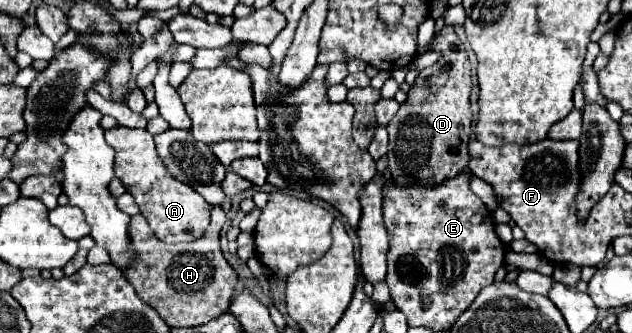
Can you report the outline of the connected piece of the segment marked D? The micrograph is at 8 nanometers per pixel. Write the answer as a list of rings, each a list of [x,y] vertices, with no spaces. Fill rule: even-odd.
[[[445,25],[433,39],[431,51],[439,51],[441,59],[423,69],[415,79],[407,101],[401,103],[397,115],[387,125],[389,131],[389,175],[397,183],[421,181],[425,185],[437,185],[447,177],[455,177],[467,169],[469,155],[467,143],[471,139],[471,65],[465,55],[463,43],[457,39],[455,29]]]

